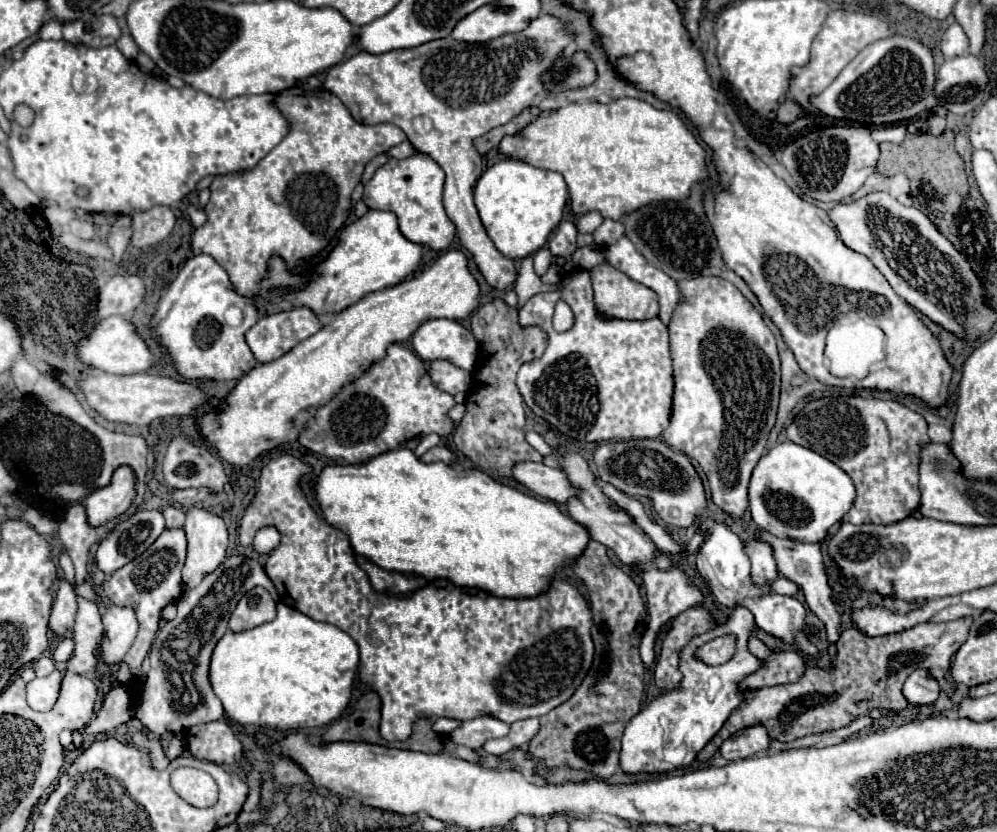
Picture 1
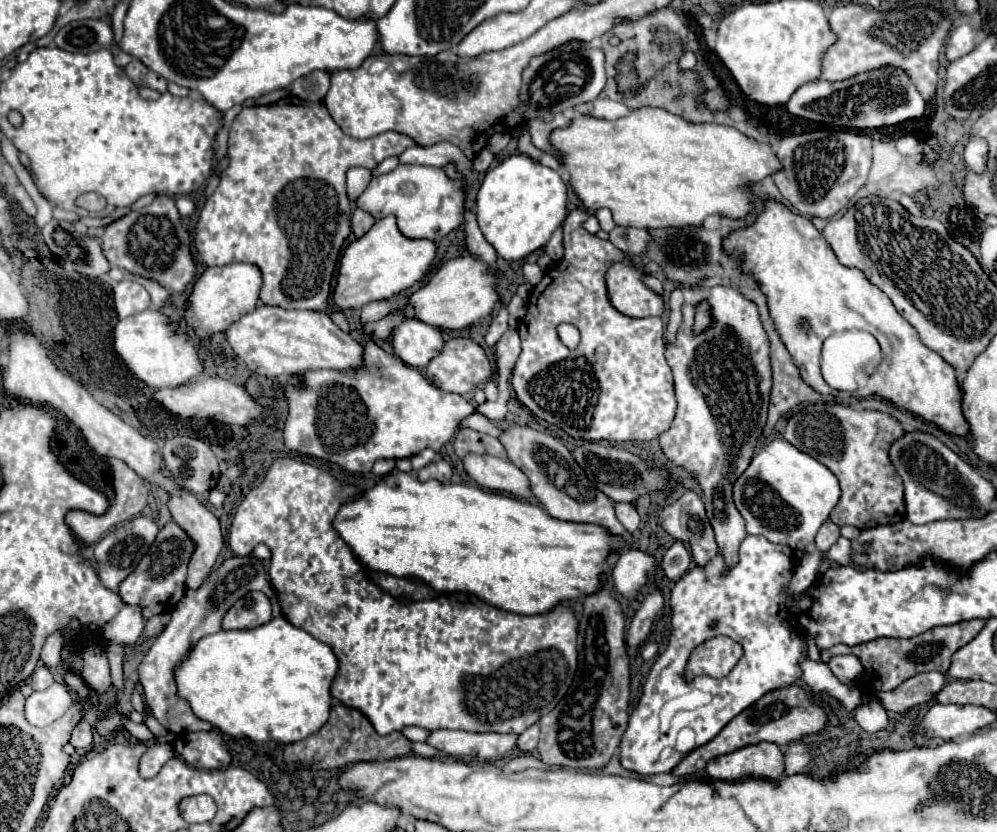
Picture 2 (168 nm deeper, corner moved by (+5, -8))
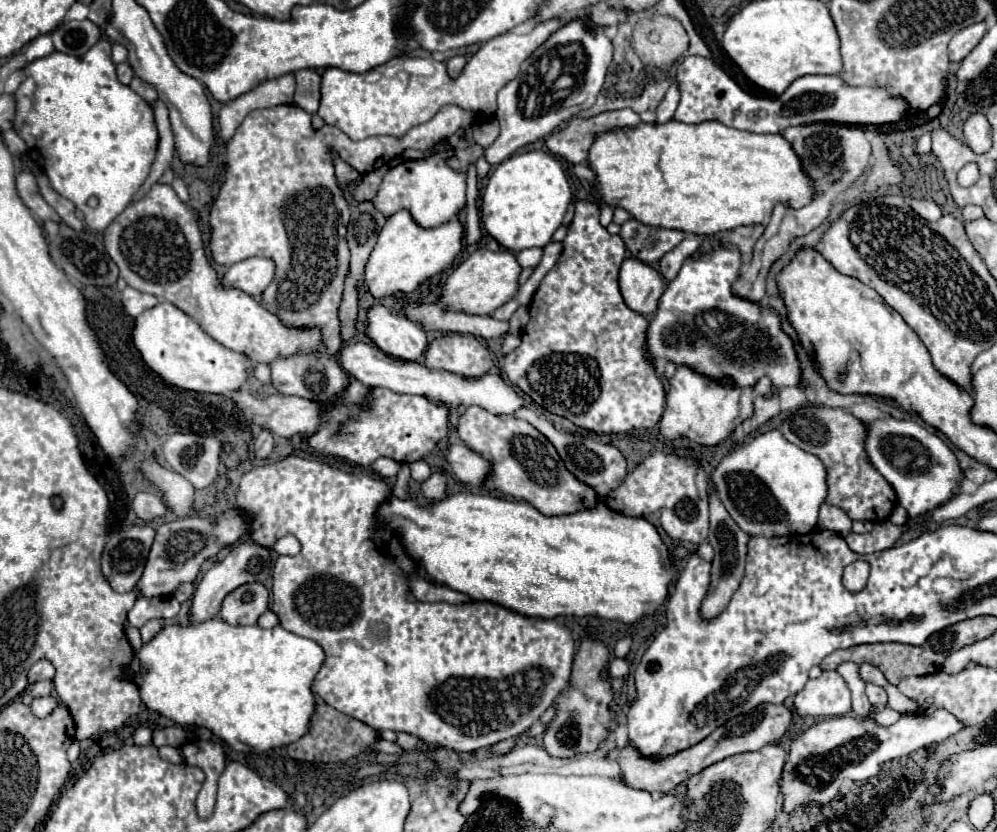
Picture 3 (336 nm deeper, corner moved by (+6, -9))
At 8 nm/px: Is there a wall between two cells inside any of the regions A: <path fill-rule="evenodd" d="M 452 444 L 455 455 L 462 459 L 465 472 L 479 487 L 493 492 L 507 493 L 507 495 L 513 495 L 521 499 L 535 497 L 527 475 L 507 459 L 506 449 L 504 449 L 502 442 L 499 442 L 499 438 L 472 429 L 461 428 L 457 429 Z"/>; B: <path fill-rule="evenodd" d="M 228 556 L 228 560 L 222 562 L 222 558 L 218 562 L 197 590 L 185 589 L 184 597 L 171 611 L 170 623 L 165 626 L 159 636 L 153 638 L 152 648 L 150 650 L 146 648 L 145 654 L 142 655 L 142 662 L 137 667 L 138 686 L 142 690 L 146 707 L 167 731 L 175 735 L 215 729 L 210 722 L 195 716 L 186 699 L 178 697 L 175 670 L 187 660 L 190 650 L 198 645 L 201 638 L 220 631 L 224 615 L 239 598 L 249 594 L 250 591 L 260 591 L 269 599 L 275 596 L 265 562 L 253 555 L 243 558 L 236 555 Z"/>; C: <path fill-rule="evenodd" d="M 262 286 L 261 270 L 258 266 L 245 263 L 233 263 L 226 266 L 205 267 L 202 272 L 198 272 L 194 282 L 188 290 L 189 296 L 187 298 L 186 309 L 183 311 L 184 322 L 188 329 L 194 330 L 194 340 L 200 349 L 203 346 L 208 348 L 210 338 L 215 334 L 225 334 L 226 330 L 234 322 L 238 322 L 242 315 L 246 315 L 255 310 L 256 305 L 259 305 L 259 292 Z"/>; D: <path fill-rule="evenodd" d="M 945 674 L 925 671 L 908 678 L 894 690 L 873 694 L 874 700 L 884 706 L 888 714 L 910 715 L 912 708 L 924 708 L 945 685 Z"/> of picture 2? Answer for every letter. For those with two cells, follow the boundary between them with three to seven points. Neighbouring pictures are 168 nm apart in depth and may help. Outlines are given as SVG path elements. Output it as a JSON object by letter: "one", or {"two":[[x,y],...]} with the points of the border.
{"A":{"two":[[462,459],[468,453],[488,454],[507,459]]},"B":"one","C":"one","D":"one"}

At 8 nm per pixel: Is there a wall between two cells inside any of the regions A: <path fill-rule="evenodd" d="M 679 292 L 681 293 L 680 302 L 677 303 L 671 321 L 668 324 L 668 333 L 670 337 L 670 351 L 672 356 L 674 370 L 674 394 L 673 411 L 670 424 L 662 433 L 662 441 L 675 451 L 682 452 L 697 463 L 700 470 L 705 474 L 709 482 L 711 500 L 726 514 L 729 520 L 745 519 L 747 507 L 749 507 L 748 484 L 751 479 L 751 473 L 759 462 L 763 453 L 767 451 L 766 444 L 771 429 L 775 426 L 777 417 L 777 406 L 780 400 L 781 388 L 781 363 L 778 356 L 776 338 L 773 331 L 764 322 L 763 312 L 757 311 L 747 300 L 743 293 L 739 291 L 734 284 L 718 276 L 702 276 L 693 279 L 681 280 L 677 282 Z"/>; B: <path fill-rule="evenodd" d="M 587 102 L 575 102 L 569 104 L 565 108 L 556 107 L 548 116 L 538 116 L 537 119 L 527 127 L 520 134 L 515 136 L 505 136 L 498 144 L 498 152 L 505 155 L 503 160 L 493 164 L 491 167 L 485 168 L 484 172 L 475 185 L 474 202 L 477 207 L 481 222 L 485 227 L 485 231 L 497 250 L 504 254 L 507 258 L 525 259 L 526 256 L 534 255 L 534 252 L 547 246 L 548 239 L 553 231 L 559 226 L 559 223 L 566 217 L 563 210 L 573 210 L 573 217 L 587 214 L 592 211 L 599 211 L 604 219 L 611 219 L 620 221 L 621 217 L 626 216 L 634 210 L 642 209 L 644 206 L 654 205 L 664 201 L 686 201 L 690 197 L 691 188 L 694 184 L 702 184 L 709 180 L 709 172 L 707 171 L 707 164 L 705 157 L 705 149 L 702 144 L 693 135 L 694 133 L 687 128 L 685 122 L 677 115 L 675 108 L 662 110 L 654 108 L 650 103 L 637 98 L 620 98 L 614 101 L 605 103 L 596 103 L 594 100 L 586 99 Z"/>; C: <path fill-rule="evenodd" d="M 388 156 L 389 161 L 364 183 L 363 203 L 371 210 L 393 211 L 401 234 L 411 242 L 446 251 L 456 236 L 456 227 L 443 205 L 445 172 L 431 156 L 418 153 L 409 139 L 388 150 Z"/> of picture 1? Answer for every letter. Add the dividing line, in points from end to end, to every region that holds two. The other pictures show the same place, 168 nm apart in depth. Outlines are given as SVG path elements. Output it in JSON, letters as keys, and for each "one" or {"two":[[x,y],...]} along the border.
{"A":"one","B":{"two":[[506,157],[520,157],[536,167],[558,171],[567,187],[568,209]]},"C":{"two":[[417,153],[404,158],[390,158]]}}

